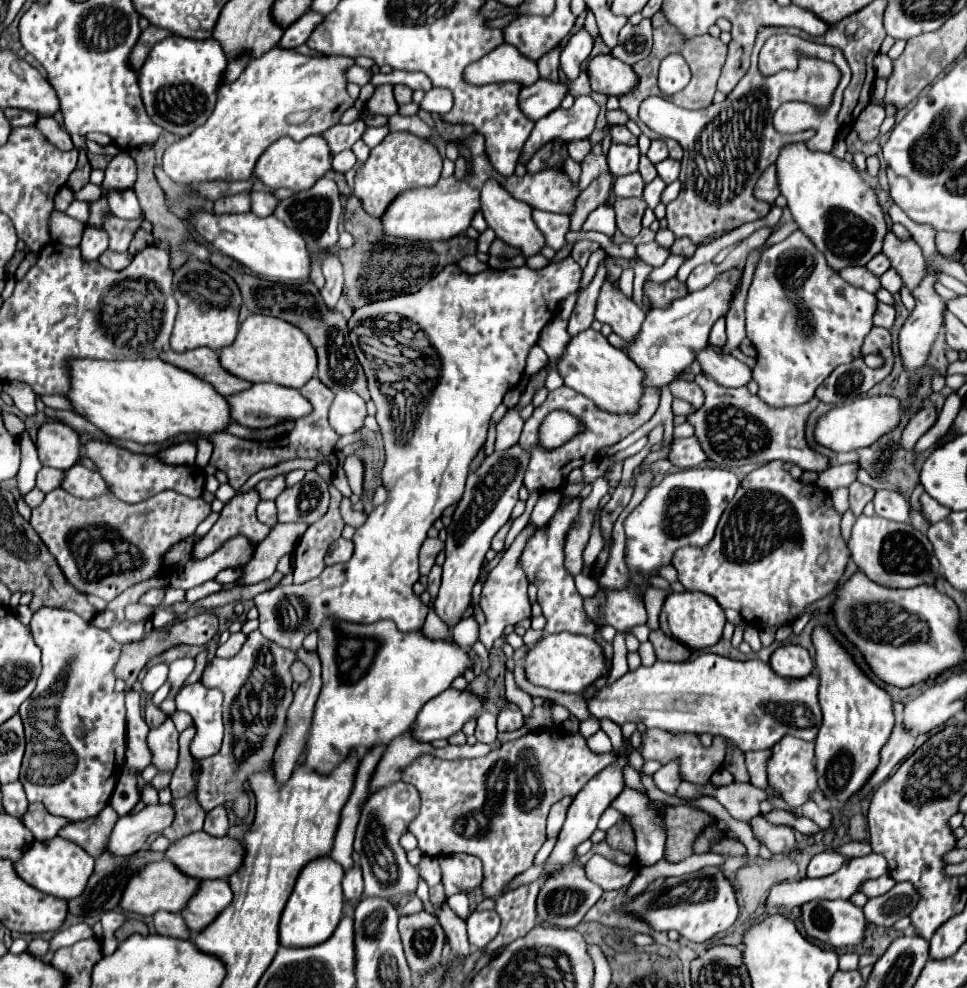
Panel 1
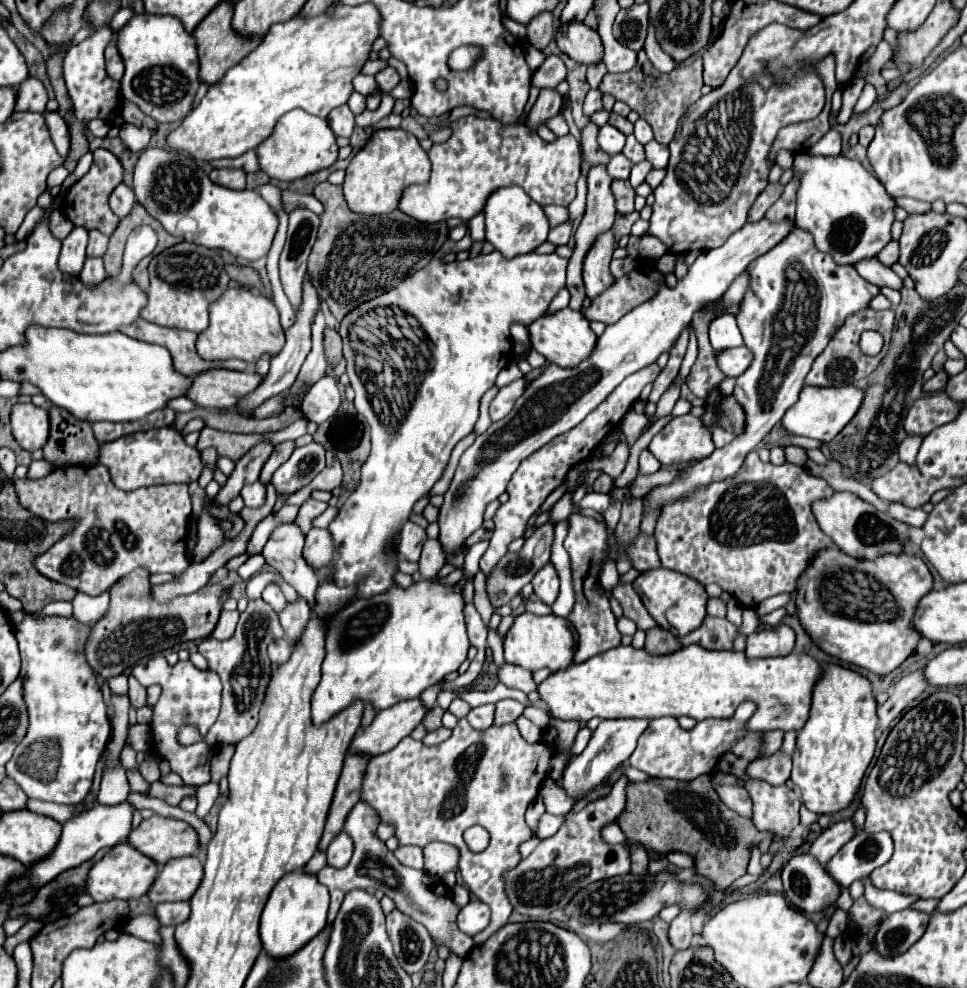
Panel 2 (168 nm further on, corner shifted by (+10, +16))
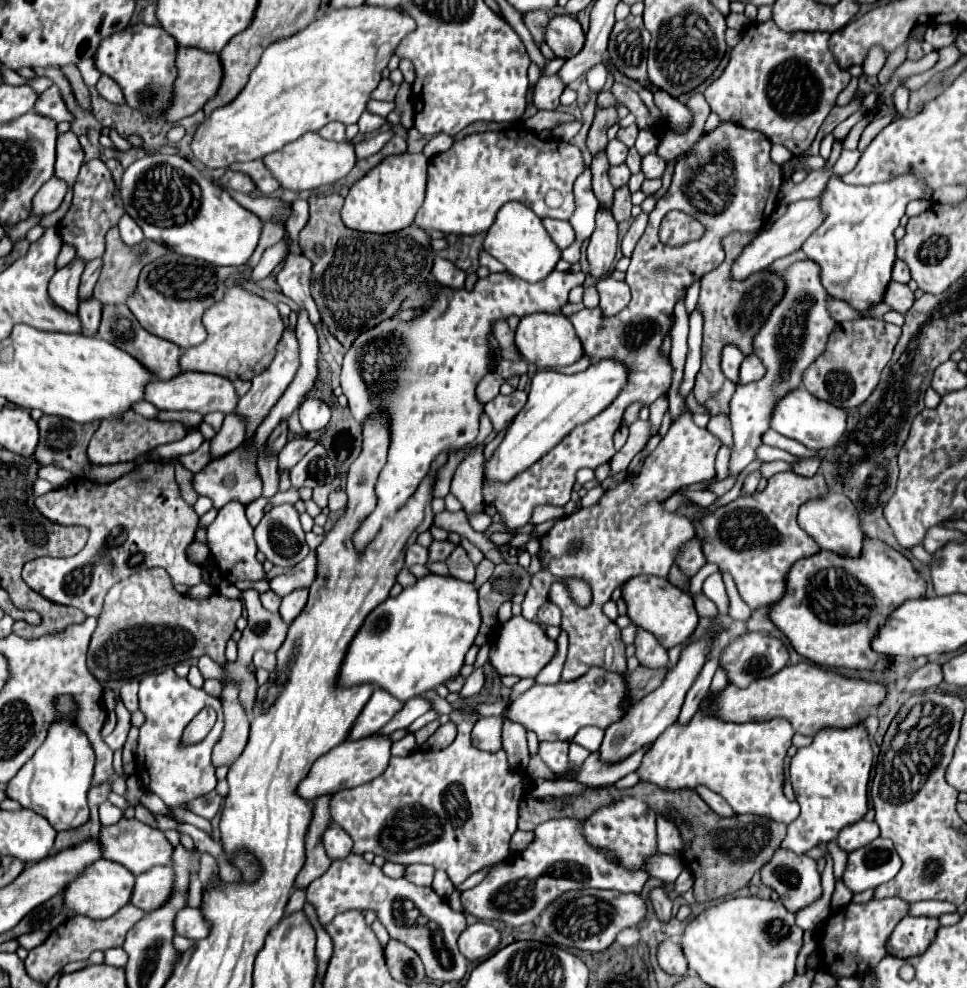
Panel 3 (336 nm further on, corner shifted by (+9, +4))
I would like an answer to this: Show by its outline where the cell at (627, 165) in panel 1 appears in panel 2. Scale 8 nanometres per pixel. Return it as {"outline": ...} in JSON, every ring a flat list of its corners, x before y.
{"outline":[[605,124,599,130,599,146,607,152,607,154,619,154,625,146,625,134,619,132,617,128,613,128,611,124]]}

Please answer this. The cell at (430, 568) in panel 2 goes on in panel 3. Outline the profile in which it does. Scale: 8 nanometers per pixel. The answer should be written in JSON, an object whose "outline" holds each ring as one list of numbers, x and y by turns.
{"outline":[[444,540,444,542,432,542,430,544,430,548,428,548,428,552,430,552,430,556,428,556,428,564,434,564,434,562,446,562,446,558,452,554,452,550,454,550,456,546,454,544,450,544,448,540]]}

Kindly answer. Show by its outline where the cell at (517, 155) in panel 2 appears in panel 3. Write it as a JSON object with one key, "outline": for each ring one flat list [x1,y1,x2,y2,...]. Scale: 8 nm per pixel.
{"outline":[[524,128,468,134,462,140,454,142,450,150,430,160,426,200,418,210,414,222,424,230,440,230,446,234,480,234,492,226,498,208,510,200,526,204,530,210,536,212,538,218,568,220,568,216,572,216,572,208,576,208,572,184,580,176,580,170,584,170,582,152,570,142,562,142,556,138,540,140,538,134]]}

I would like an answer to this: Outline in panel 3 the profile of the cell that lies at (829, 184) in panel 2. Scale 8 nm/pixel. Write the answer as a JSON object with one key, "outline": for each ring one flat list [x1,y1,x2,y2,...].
{"outline":[[910,174,870,186,848,186,840,176,832,176,818,200,826,218,804,242,802,252,820,264,824,286,838,290,830,292,834,298,846,300,868,316,868,306,882,300,890,282,896,260,894,230,904,216,906,204,910,200,930,200,930,196,926,194,924,184]]}

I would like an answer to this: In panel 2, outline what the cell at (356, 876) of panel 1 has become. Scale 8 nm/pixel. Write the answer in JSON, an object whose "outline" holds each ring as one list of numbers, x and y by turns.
{"outline":[[341,830,327,848,327,862,335,868,343,868,347,866,347,860,351,860,351,852,353,852,353,840,347,836,345,830]]}

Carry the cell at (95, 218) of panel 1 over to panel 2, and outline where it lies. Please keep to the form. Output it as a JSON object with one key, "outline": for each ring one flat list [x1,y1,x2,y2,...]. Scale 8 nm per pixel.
{"outline":[[97,148,93,152,93,164,91,164,89,172,83,178,79,178,65,194,65,198,61,202,61,212,75,226,83,226,85,230,99,230,105,236,111,236,111,232,117,228,119,218,109,208,109,196,121,184,121,180,123,180,123,168,121,168,121,162,117,160,117,156,105,148]]}

